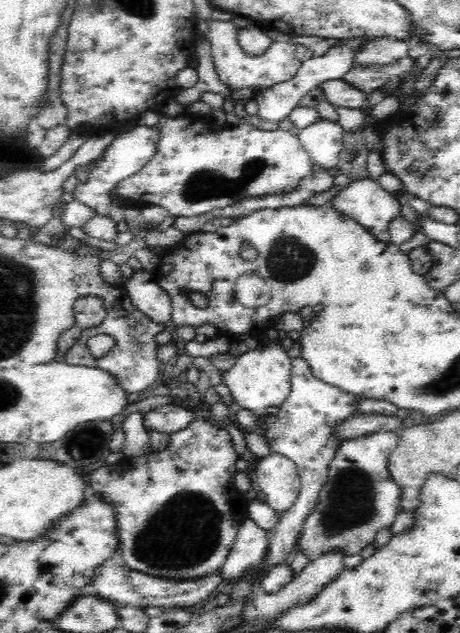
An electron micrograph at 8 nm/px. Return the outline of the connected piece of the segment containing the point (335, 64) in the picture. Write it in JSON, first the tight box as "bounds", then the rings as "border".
{"bounds":[253,38,367,122],"border":[[[350,38],[349,40],[338,40],[333,42],[330,49],[322,56],[312,56],[310,59],[301,63],[297,74],[291,80],[274,85],[262,94],[256,94],[253,98],[258,104],[257,115],[264,121],[281,122],[288,118],[292,109],[298,107],[300,99],[309,91],[318,88],[324,81],[340,79],[344,74],[353,68],[353,57],[355,51],[367,40],[361,41],[360,38]]]}

